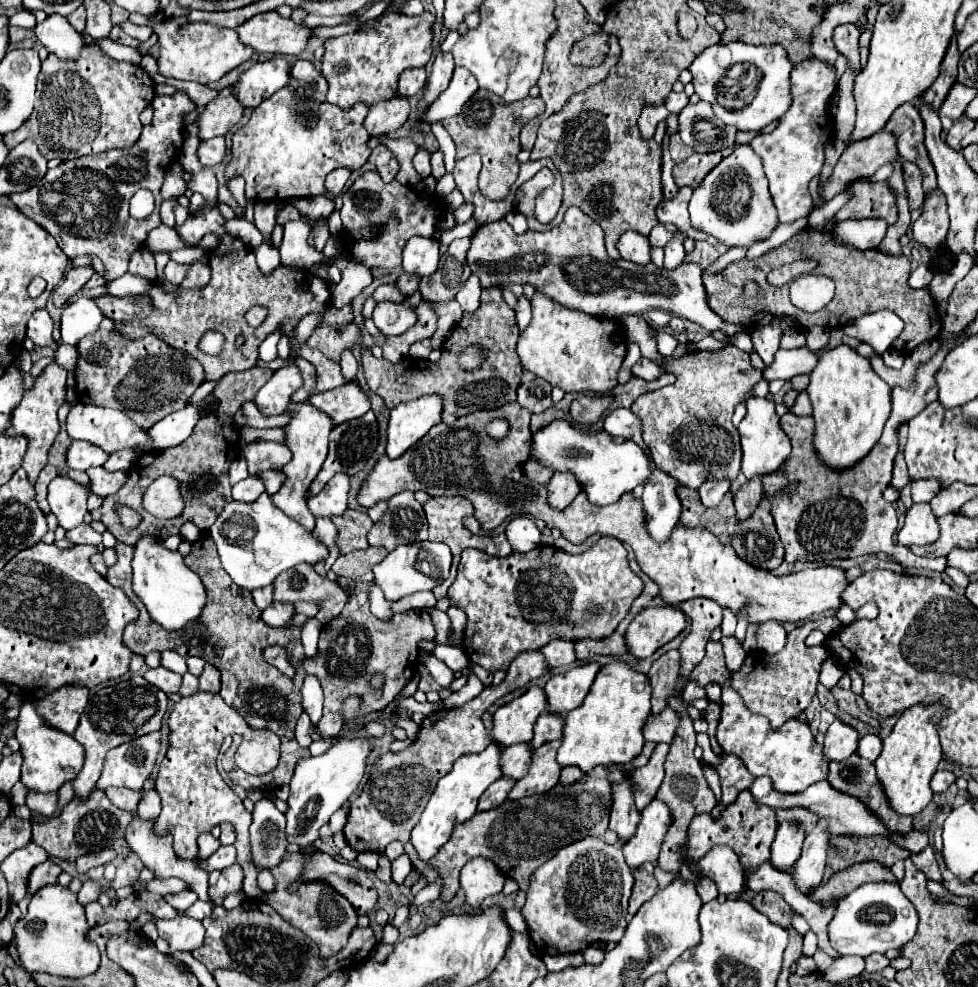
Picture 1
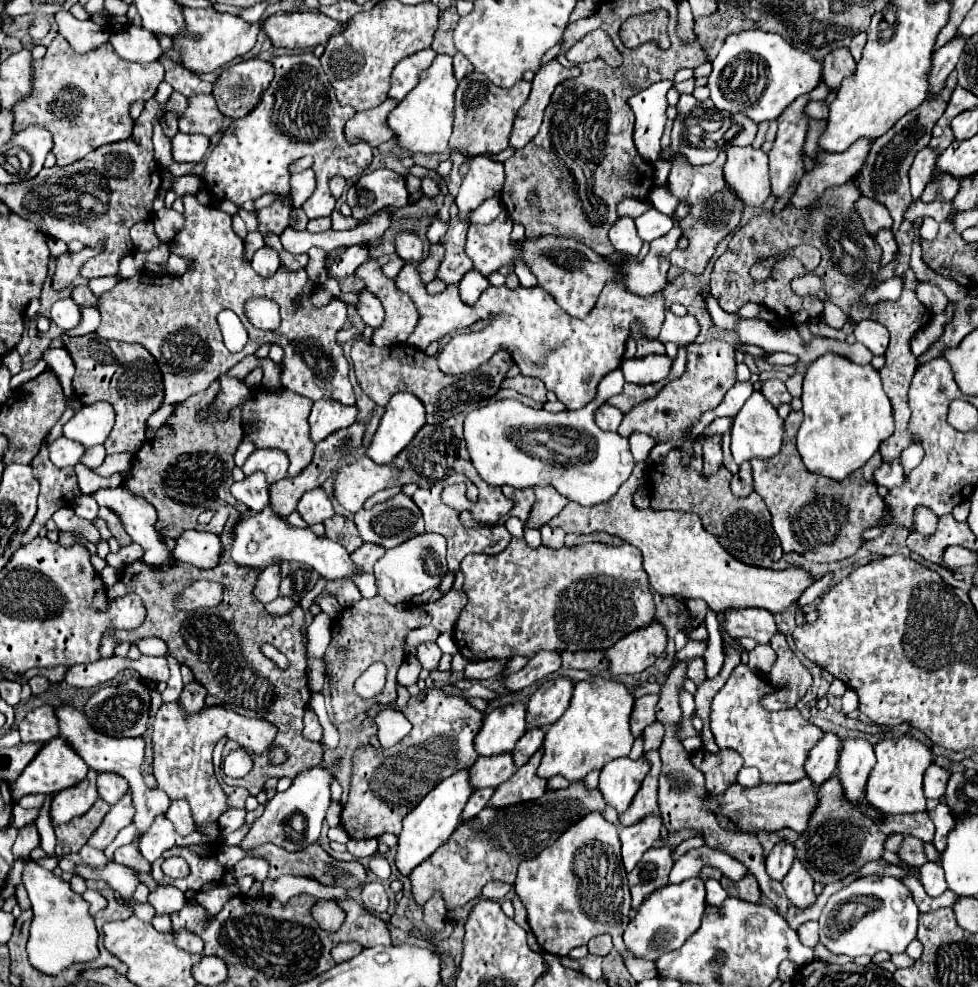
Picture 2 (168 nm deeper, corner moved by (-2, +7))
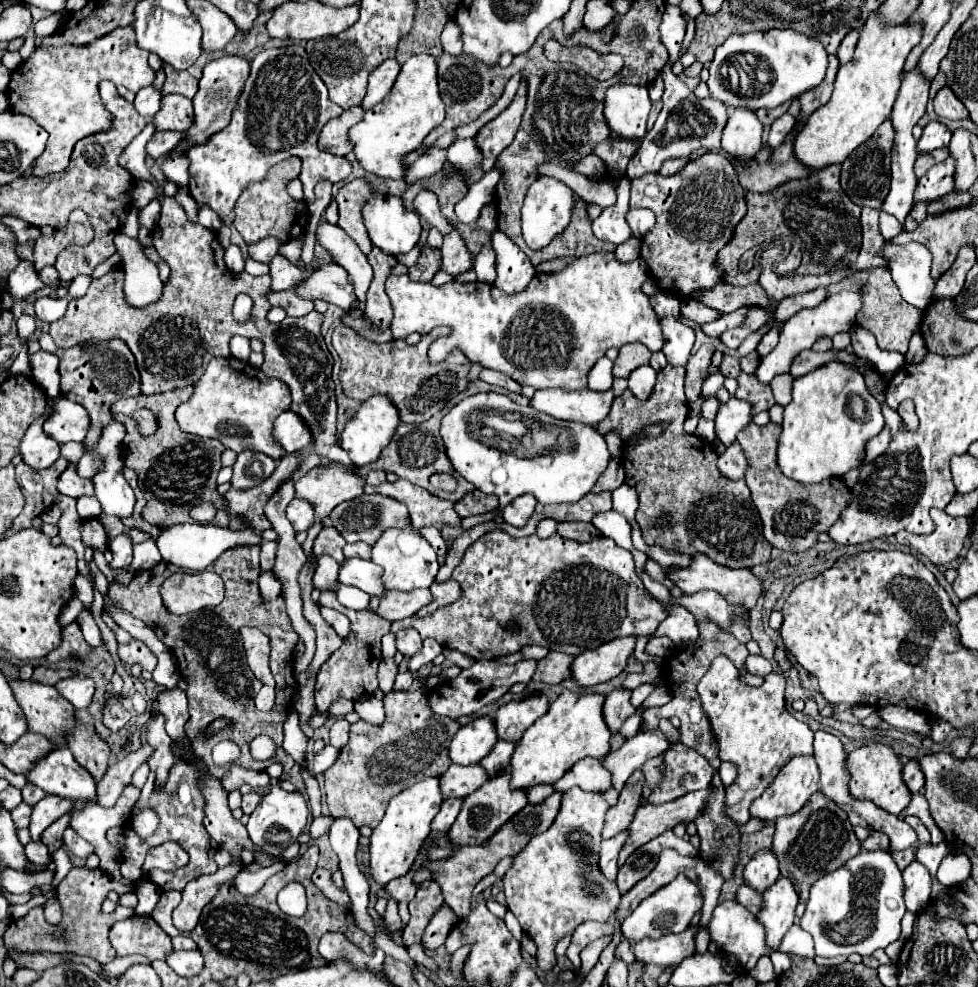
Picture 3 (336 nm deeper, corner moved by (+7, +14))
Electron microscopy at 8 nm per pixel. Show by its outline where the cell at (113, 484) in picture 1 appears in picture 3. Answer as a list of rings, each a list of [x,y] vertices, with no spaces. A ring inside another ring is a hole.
[[[68,463],[66,471],[60,475],[58,491],[60,491],[62,495],[68,495],[68,497],[78,499],[78,497],[82,497],[82,495],[92,495],[94,483],[92,483],[92,479],[82,479],[82,477],[78,477],[76,465],[74,465],[74,463]]]

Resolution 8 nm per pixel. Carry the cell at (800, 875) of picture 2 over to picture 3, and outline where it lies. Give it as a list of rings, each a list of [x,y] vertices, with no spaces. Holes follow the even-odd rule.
[[[780,877],[776,885],[764,891],[764,907],[758,919],[766,927],[768,945],[780,945],[780,937],[794,925],[798,901],[796,883],[790,877]]]

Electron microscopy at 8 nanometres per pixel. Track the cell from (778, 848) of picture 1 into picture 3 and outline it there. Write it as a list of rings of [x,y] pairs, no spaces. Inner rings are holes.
[[[760,849],[744,869],[746,885],[754,889],[768,889],[780,877],[780,861],[772,849]]]

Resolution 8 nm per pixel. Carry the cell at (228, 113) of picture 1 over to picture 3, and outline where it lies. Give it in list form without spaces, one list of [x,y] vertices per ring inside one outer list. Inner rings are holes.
[[[164,95],[162,107],[154,115],[158,131],[184,131],[190,129],[188,125],[194,123],[194,105],[192,99],[184,95]],[[184,123],[184,127],[180,127]]]

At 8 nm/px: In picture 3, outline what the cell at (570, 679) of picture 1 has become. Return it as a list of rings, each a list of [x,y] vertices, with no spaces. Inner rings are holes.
[[[536,693],[520,701],[510,701],[502,705],[494,715],[498,737],[506,741],[518,741],[524,731],[548,711],[548,705],[550,701],[544,693]]]

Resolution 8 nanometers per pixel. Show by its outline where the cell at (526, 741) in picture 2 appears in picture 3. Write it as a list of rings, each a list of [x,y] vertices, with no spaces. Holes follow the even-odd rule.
[[[498,741],[492,749],[490,755],[486,755],[480,765],[488,771],[488,775],[500,775],[504,769],[508,769],[510,765],[510,759],[512,759],[512,753],[516,749],[516,743],[514,741]]]

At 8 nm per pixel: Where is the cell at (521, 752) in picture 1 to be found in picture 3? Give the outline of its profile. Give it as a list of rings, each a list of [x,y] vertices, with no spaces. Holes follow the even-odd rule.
[[[452,763],[448,771],[440,777],[440,789],[444,793],[444,799],[468,797],[486,781],[488,781],[488,773],[486,769],[482,769],[480,763],[474,763],[474,765]]]

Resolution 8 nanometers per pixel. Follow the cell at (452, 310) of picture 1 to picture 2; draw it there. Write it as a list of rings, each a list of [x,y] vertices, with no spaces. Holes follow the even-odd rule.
[[[405,264],[395,278],[397,288],[409,294],[419,312],[419,322],[409,344],[425,351],[429,344],[451,332],[451,328],[467,328],[473,322],[489,320],[481,332],[465,334],[465,344],[453,344],[451,350],[439,354],[439,368],[445,374],[463,374],[485,364],[495,352],[511,352],[513,362],[519,366],[523,376],[539,378],[549,392],[555,392],[557,400],[569,410],[579,410],[589,404],[597,394],[597,384],[605,374],[621,366],[625,342],[631,336],[634,321],[643,324],[643,336],[657,339],[663,324],[665,298],[663,292],[653,296],[637,296],[625,288],[623,280],[607,280],[595,308],[583,320],[571,318],[553,296],[543,288],[515,288],[489,286],[475,304],[465,304],[459,298],[457,284],[449,284],[441,294],[427,294],[425,284],[413,264]]]

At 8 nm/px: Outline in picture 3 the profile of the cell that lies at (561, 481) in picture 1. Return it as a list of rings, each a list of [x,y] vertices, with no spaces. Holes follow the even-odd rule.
[[[526,493],[522,497],[516,497],[506,509],[504,509],[504,521],[514,525],[514,527],[524,527],[530,517],[534,515],[534,509],[536,509],[538,501],[532,493]]]

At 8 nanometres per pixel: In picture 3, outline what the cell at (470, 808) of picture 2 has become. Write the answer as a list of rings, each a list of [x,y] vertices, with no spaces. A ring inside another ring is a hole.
[[[454,797],[454,799],[444,801],[440,813],[438,813],[438,815],[434,817],[434,821],[432,821],[432,831],[444,831],[444,829],[450,829],[452,823],[456,821],[458,813],[460,813],[462,803],[464,803],[462,797]]]

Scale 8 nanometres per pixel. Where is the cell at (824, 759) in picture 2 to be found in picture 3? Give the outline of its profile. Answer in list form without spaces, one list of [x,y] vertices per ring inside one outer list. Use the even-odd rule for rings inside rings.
[[[796,755],[792,757],[778,773],[778,777],[766,787],[766,791],[750,805],[750,815],[758,817],[762,821],[776,821],[776,817],[796,813],[804,807],[804,803],[810,799],[810,795],[818,789],[818,765],[812,755]]]

